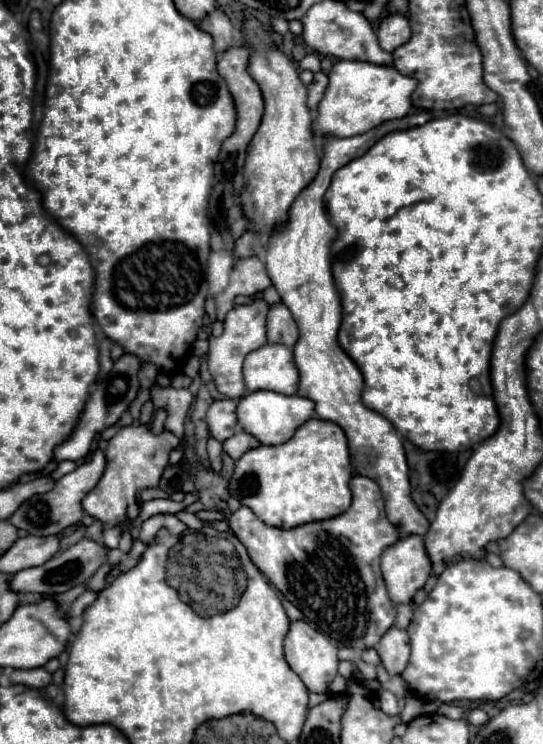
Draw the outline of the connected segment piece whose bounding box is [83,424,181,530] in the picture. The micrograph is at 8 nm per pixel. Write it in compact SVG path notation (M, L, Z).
M141 424L121 426L119 432L107 444L105 474L101 476L99 484L83 498L83 510L109 528L125 524L127 530L131 530L135 520L127 516L127 508L131 504L141 504L139 496L143 490L159 486L161 474L169 464L169 452L175 450L179 442L181 440L171 432L163 432L155 436L149 432L149 426L141 426Z

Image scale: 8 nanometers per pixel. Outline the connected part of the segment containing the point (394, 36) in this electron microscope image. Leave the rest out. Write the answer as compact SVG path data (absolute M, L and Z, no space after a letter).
M389 14L381 20L379 30L377 30L379 44L385 52L393 52L395 48L403 46L411 38L411 26L409 20L401 14Z

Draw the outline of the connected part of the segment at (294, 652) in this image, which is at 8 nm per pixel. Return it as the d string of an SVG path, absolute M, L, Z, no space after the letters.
M293 620L289 624L289 632L285 636L285 658L287 658L287 664L291 666L291 670L313 692L325 692L327 686L331 684L331 680L337 676L337 664L339 664L337 646L333 646L325 634L317 632L305 620Z

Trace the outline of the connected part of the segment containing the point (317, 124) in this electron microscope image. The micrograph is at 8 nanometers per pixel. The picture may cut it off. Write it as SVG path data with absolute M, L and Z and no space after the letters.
M339 60L329 70L329 86L319 102L317 116L313 120L313 134L317 138L351 138L365 134L387 120L397 120L411 110L411 92L415 80L399 74L393 66L375 66L363 62Z

